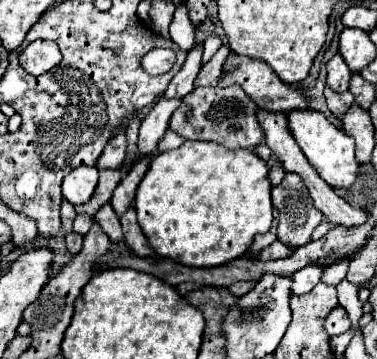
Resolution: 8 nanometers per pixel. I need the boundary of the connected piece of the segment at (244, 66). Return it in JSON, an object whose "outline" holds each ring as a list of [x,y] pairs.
{"outline":[[[229,53],[227,61],[223,63],[223,75],[219,79],[219,85],[241,85],[241,89],[261,107],[261,109],[269,109],[269,111],[279,111],[279,113],[285,113],[289,115],[291,111],[295,109],[307,109],[309,103],[307,99],[293,87],[289,87],[287,83],[283,83],[277,73],[265,65],[263,59],[253,59],[253,57],[245,57],[245,55],[235,55],[235,53]]]}

